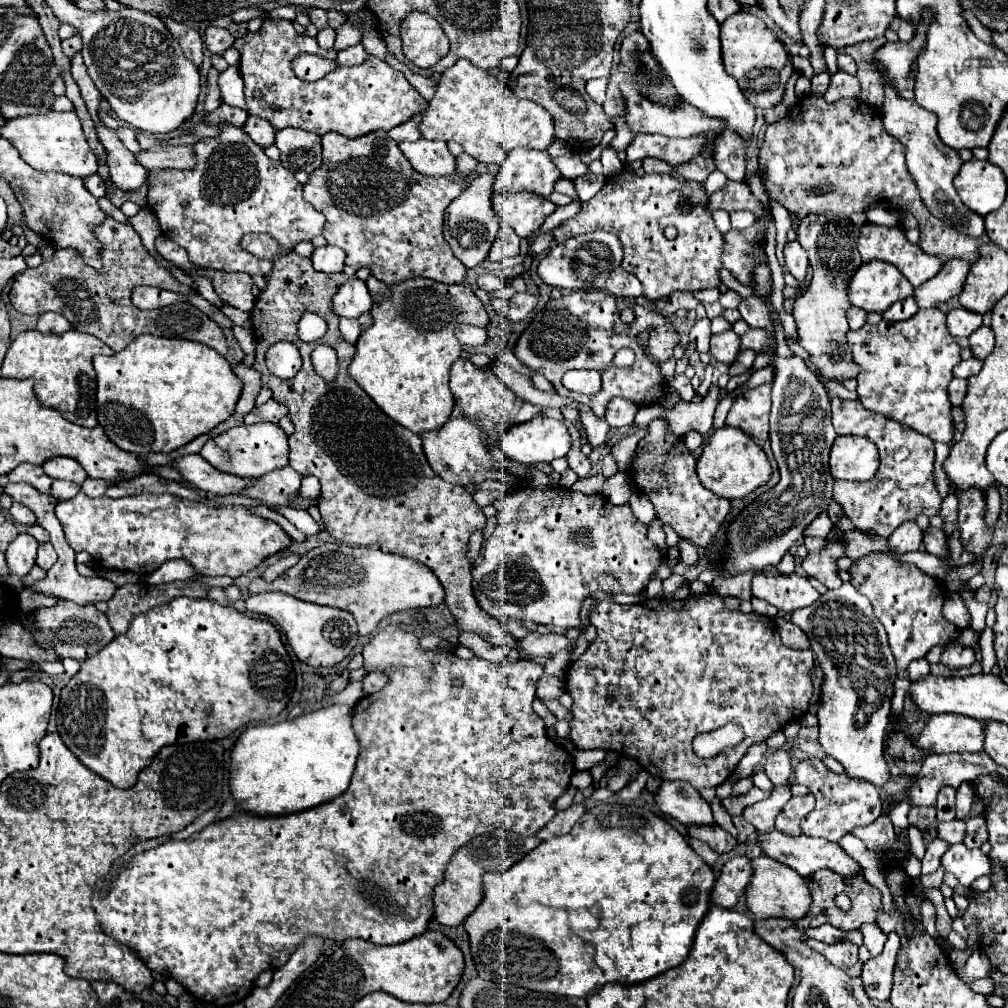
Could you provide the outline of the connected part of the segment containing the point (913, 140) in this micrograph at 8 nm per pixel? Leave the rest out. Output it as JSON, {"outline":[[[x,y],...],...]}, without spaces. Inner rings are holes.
{"outline":[[[884,78],[884,88],[886,88],[886,102],[882,106],[884,126],[892,136],[896,136],[904,144],[906,168],[908,168],[912,180],[916,182],[916,188],[920,192],[924,206],[936,218],[940,218],[944,224],[956,228],[960,234],[980,238],[984,234],[984,218],[962,204],[962,200],[952,184],[954,176],[958,174],[958,170],[962,166],[962,158],[956,150],[952,150],[950,146],[944,146],[944,142],[940,142],[940,138],[936,134],[936,114],[924,110],[922,106],[918,106],[912,100],[900,98],[900,94],[886,84],[886,78]]]}

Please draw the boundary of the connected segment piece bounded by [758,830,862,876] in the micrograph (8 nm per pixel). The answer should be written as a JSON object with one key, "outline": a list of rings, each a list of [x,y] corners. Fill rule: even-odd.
{"outline":[[[770,830],[764,834],[758,834],[758,846],[762,848],[762,852],[786,866],[790,866],[792,870],[796,870],[800,876],[810,876],[812,872],[820,870],[820,868],[830,868],[842,876],[852,876],[858,874],[862,868],[858,866],[856,860],[852,860],[836,842],[828,842],[824,838],[810,838],[810,836],[790,836],[778,830]]]}

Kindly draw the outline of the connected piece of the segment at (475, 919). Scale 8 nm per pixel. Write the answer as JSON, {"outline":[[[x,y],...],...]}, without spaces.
{"outline":[[[606,802],[596,804],[590,808],[566,836],[550,838],[540,842],[532,854],[526,854],[520,862],[516,862],[506,872],[488,872],[484,874],[484,898],[474,910],[472,916],[464,920],[464,930],[470,938],[470,950],[474,956],[474,964],[480,978],[488,978],[492,982],[500,984],[512,984],[512,986],[524,986],[528,990],[536,992],[548,992],[548,994],[564,994],[564,996],[582,996],[588,998],[596,994],[604,984],[618,982],[618,984],[638,984],[646,982],[670,968],[680,966],[692,946],[694,932],[698,924],[702,922],[704,914],[710,908],[710,890],[716,880],[712,868],[690,848],[688,840],[666,820],[656,816],[654,812],[634,806],[634,804],[618,804],[618,802]]]}

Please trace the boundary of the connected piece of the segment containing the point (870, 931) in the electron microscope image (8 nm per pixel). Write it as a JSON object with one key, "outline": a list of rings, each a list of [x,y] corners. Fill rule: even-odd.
{"outline":[[[864,924],[860,926],[860,932],[864,936],[864,946],[870,950],[872,956],[882,954],[882,948],[886,944],[886,934],[882,934],[882,930],[876,924]]]}

